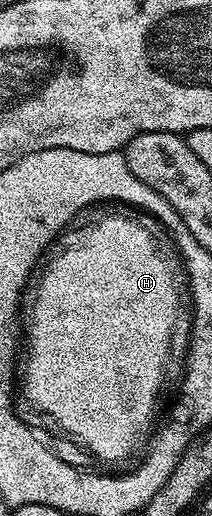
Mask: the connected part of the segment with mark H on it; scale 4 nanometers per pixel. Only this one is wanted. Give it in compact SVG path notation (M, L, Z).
M105 216L89 224L81 237L70 248L65 248L45 268L37 284L37 297L33 300L33 313L29 316L29 357L25 360L25 396L58 424L64 435L78 440L98 460L125 460L133 452L137 439L153 420L153 410L161 382L165 376L165 362L169 358L169 343L177 326L177 284L167 261L161 257L153 236L137 220L129 216Z

